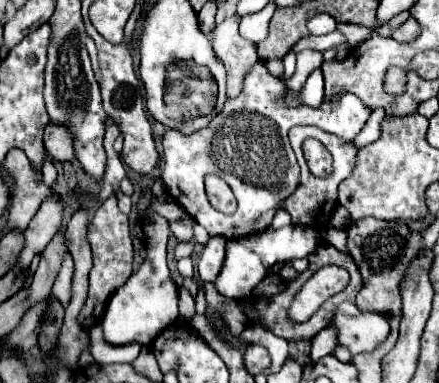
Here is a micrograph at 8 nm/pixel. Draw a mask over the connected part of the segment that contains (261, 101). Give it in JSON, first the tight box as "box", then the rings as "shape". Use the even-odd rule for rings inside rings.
{"box":[161,60,373,240],"shape":[[[259,60],[251,70],[247,70],[243,80],[243,90],[237,98],[227,98],[225,108],[211,120],[211,126],[197,130],[195,134],[181,134],[167,128],[163,134],[163,170],[161,178],[165,182],[167,194],[187,210],[209,236],[225,236],[227,240],[251,234],[253,220],[277,206],[277,202],[289,198],[299,184],[299,166],[295,152],[289,144],[287,132],[299,124],[313,124],[325,132],[353,142],[363,130],[373,110],[367,110],[355,94],[341,94],[339,102],[323,102],[319,108],[309,106],[275,106],[273,100],[281,98],[285,90],[283,82],[275,82],[265,64]],[[217,174],[231,188],[239,202],[235,214],[221,214],[213,210],[205,194],[205,176]]]}

